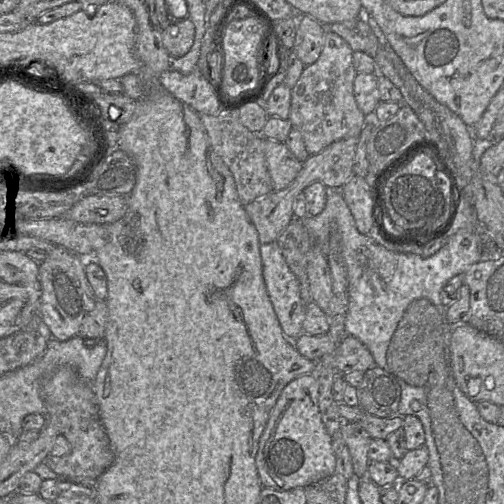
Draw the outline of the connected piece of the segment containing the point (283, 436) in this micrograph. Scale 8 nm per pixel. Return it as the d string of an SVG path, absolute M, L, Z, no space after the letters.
M313 374L301 375L289 382L282 390L260 437L256 454L256 467L263 487L277 491L305 488L335 473L336 458L332 447L332 437L322 422L318 400L319 383Z

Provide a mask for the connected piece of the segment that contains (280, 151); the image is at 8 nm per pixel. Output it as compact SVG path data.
M264 138L264 155L272 180L272 191L289 186L302 169L300 162L285 143Z

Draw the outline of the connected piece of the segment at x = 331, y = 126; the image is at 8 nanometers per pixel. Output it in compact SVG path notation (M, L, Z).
M327 31L325 41L318 59L304 67L300 78L291 88L291 106L289 120L292 127L300 131L306 150L310 155L320 153L332 143L350 137L359 137L367 116L359 109L354 98L354 79L357 72L353 66L353 50L338 34Z

